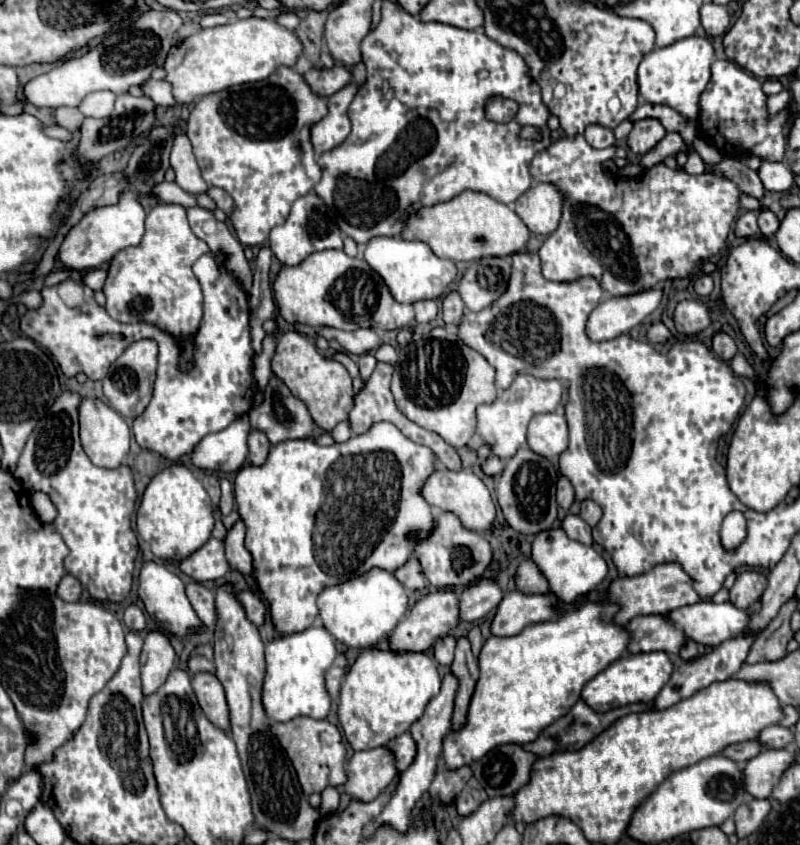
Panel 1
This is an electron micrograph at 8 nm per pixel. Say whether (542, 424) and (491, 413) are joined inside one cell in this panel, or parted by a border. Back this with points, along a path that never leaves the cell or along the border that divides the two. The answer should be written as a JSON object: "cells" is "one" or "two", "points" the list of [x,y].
{"cells":"two","points":[[526,446],[526,434],[529,421],[535,415],[543,413],[552,413],[559,410]]}

